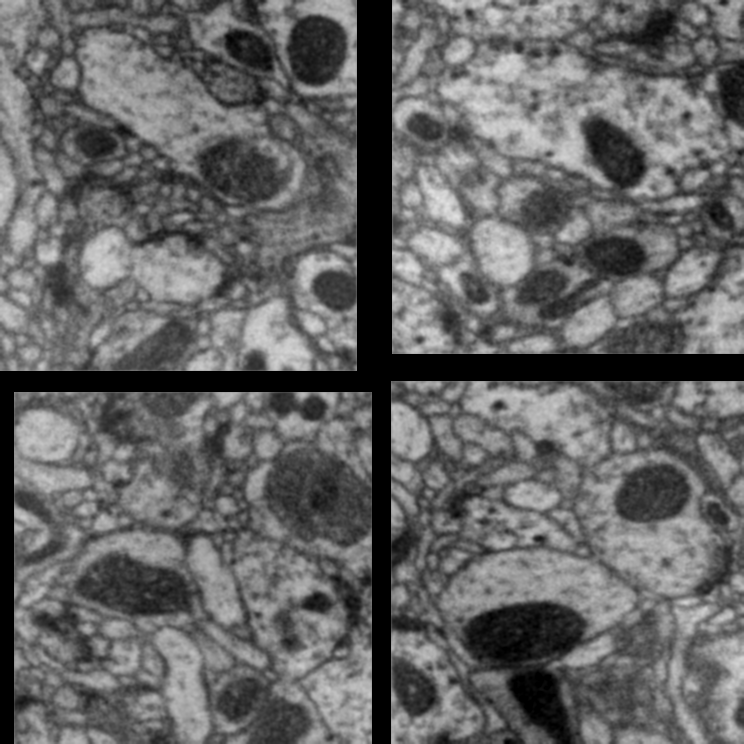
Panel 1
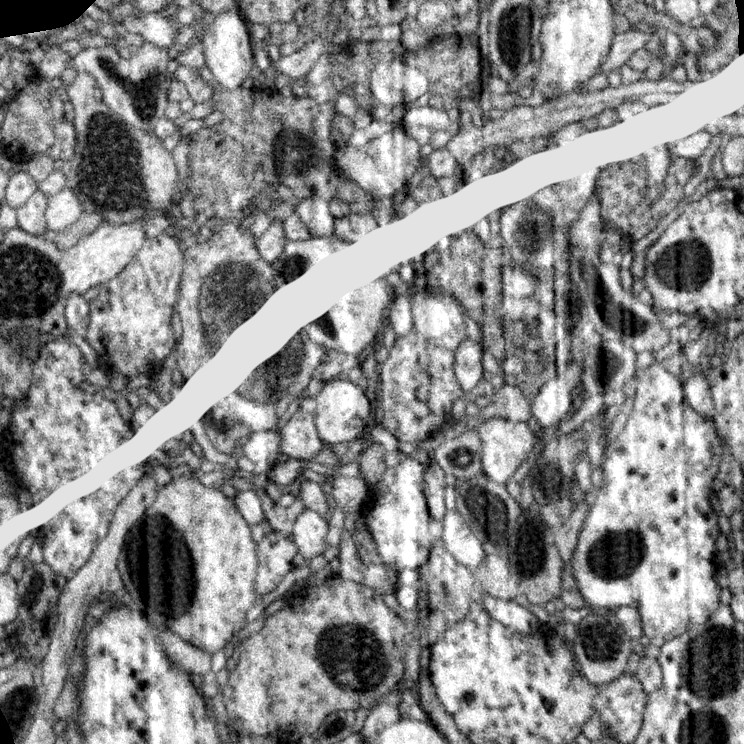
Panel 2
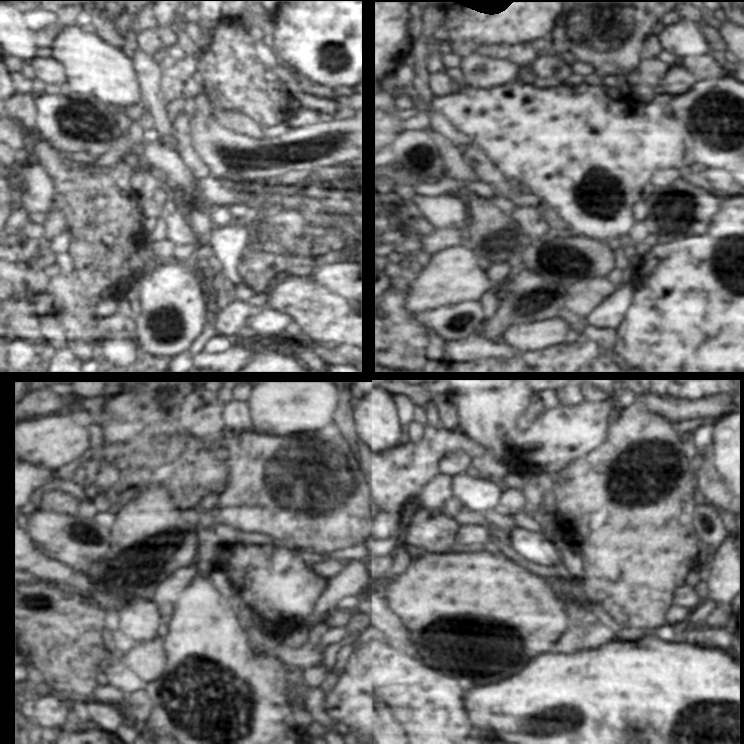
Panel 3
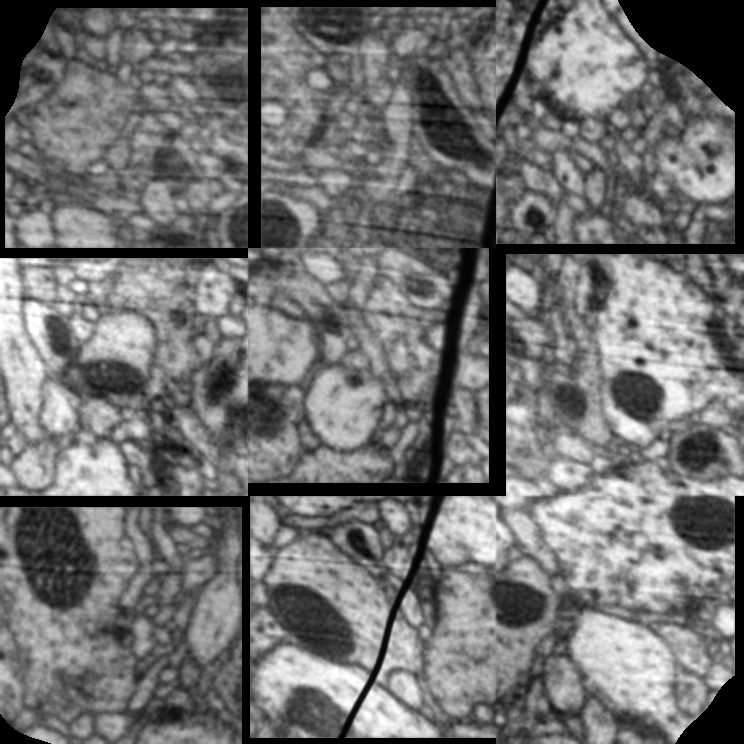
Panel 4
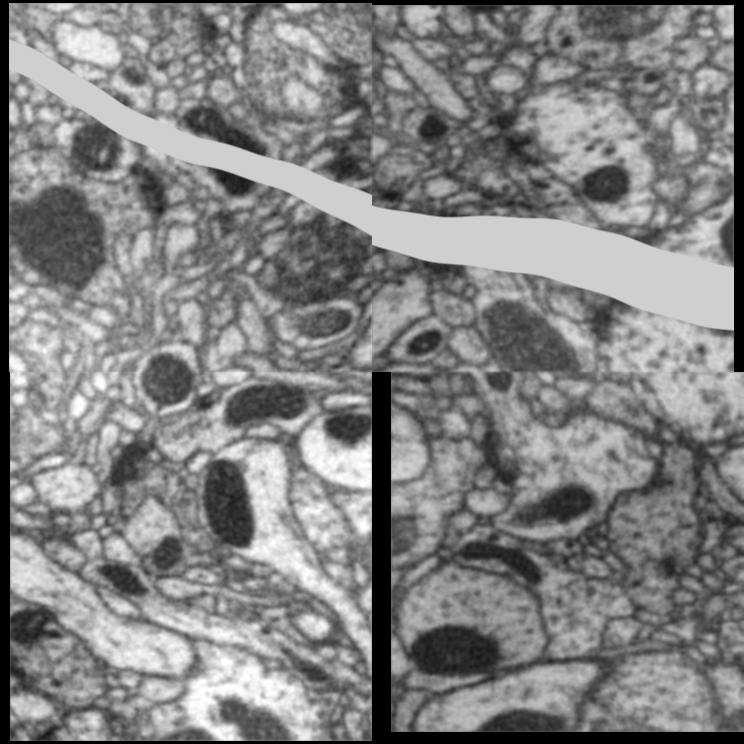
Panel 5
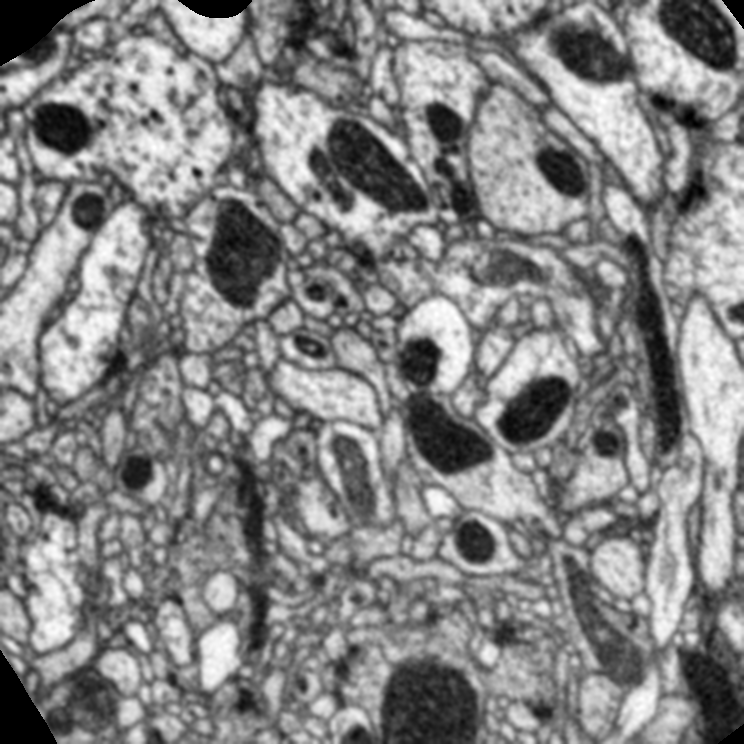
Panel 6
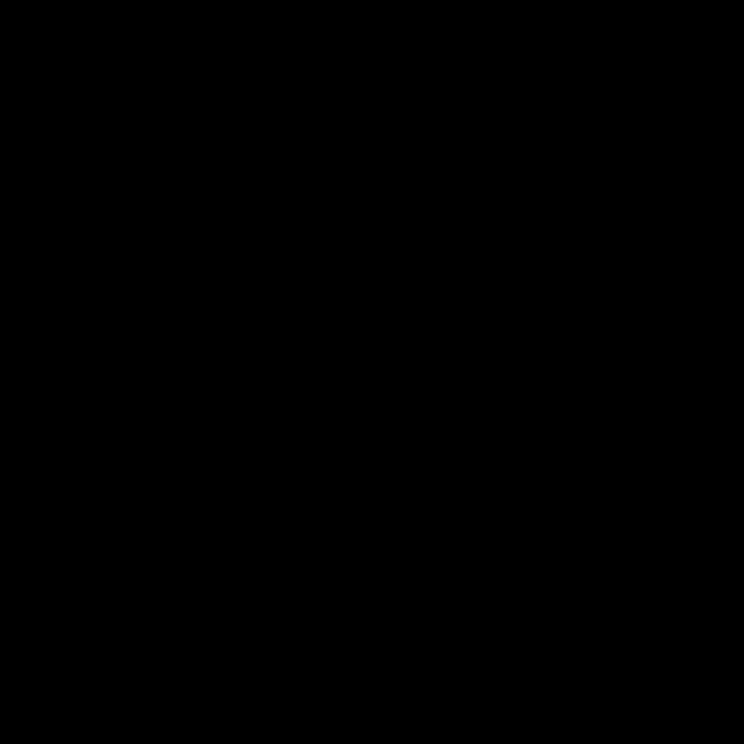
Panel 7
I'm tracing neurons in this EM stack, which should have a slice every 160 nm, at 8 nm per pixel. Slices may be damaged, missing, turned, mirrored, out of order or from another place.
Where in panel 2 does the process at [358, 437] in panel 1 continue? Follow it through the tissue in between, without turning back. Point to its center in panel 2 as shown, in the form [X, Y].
[300, 440]

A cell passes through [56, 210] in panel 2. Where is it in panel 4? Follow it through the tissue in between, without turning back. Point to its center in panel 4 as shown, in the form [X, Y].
[59, 417]

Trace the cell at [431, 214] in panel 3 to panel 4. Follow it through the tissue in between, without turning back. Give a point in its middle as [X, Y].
[522, 289]

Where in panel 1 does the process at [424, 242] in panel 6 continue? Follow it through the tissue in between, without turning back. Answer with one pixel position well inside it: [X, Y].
[533, 495]

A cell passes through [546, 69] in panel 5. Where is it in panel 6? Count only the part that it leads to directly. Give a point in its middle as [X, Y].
[9, 356]

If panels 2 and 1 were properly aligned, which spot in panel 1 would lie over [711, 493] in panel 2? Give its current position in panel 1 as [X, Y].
[580, 63]

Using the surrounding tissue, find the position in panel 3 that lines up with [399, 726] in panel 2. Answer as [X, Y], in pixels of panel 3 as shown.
[717, 447]

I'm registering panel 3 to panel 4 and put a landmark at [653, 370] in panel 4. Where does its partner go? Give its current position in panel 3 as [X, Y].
[595, 175]

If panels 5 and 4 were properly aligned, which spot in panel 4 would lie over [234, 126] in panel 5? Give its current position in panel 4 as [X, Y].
[437, 94]

